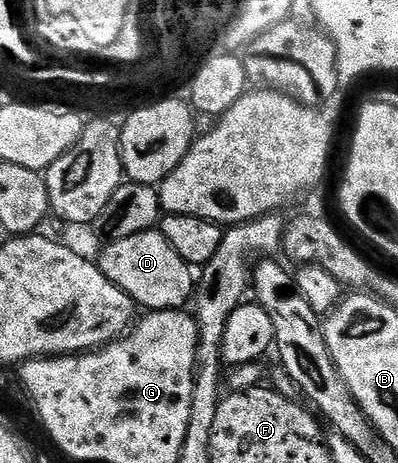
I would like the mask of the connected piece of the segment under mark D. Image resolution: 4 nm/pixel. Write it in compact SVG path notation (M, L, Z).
M158 231L133 234L131 238L122 238L118 242L110 242L101 247L98 263L102 274L114 282L137 306L144 310L161 312L162 310L180 310L184 303L191 301L194 296L194 268L187 264L166 242L166 238Z

